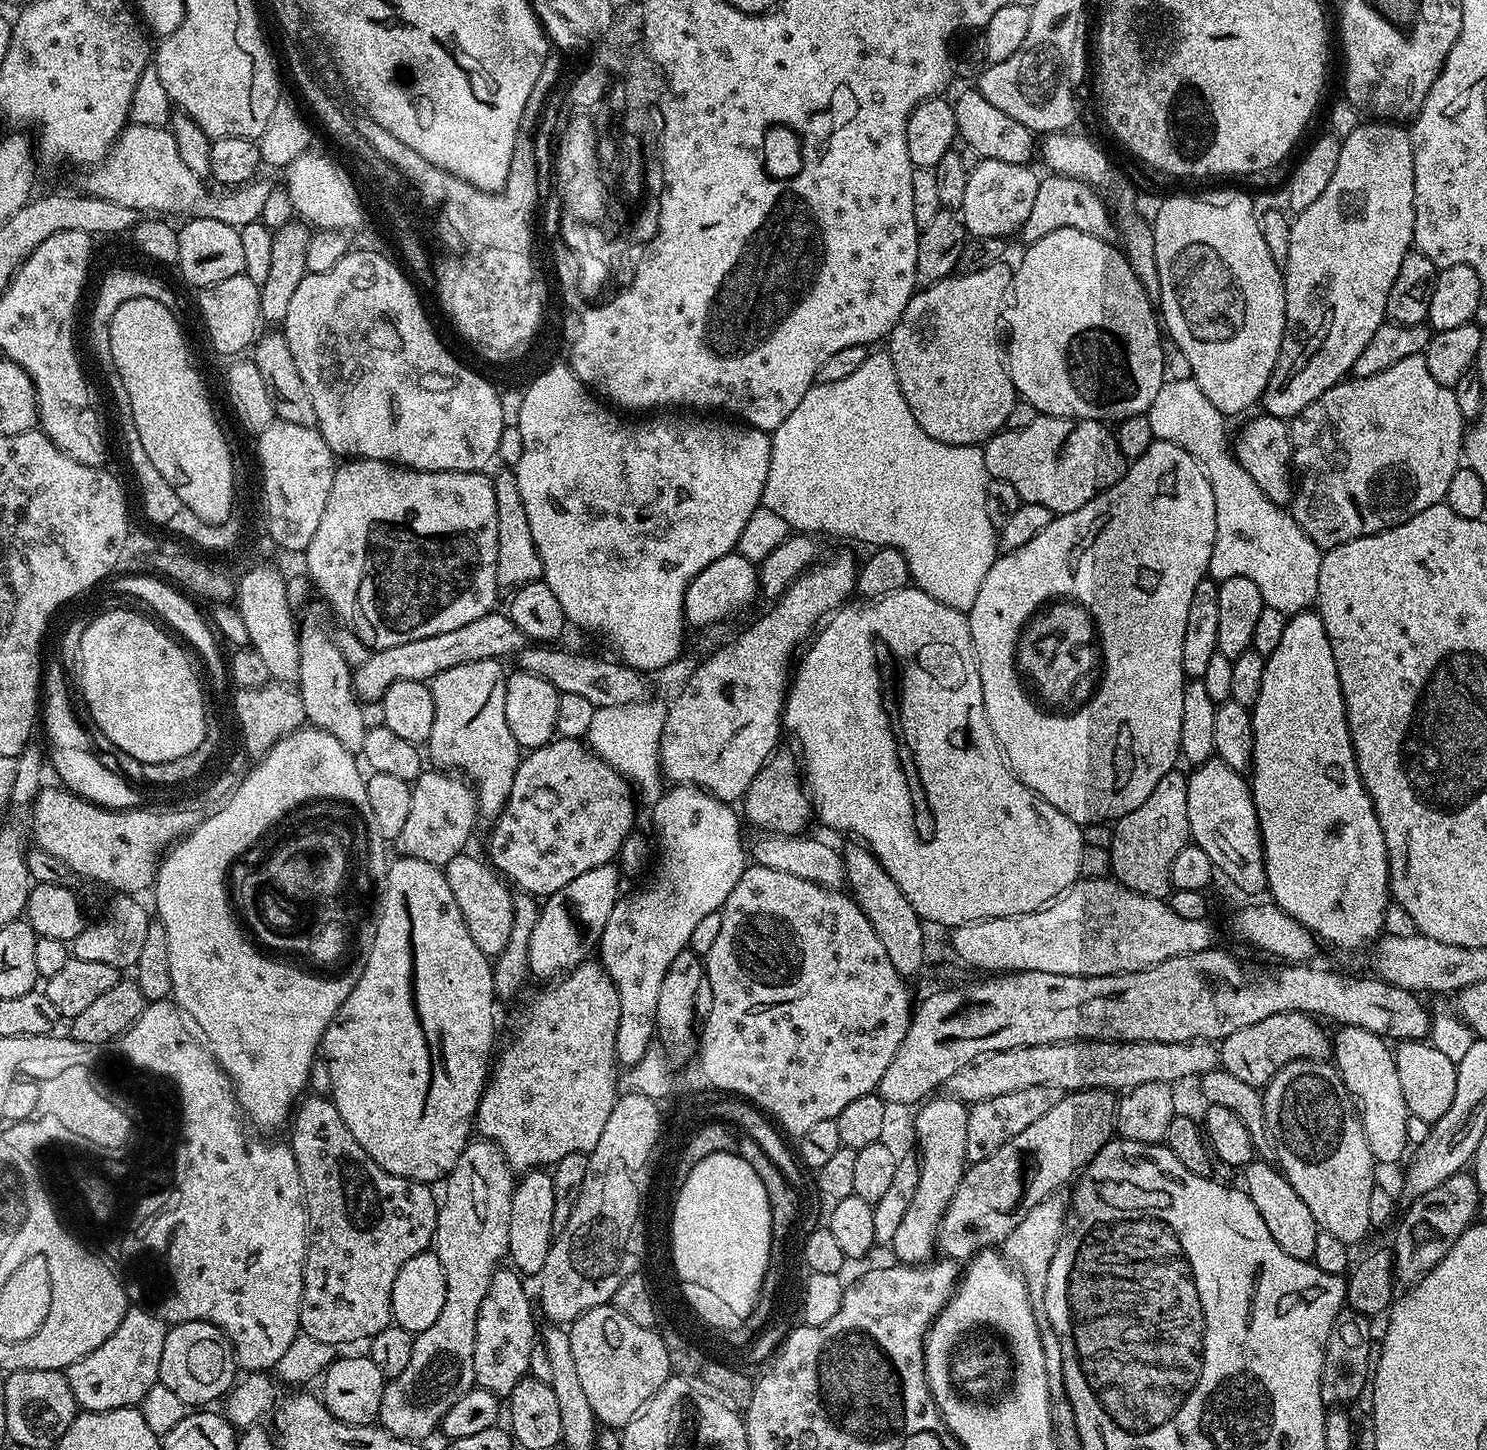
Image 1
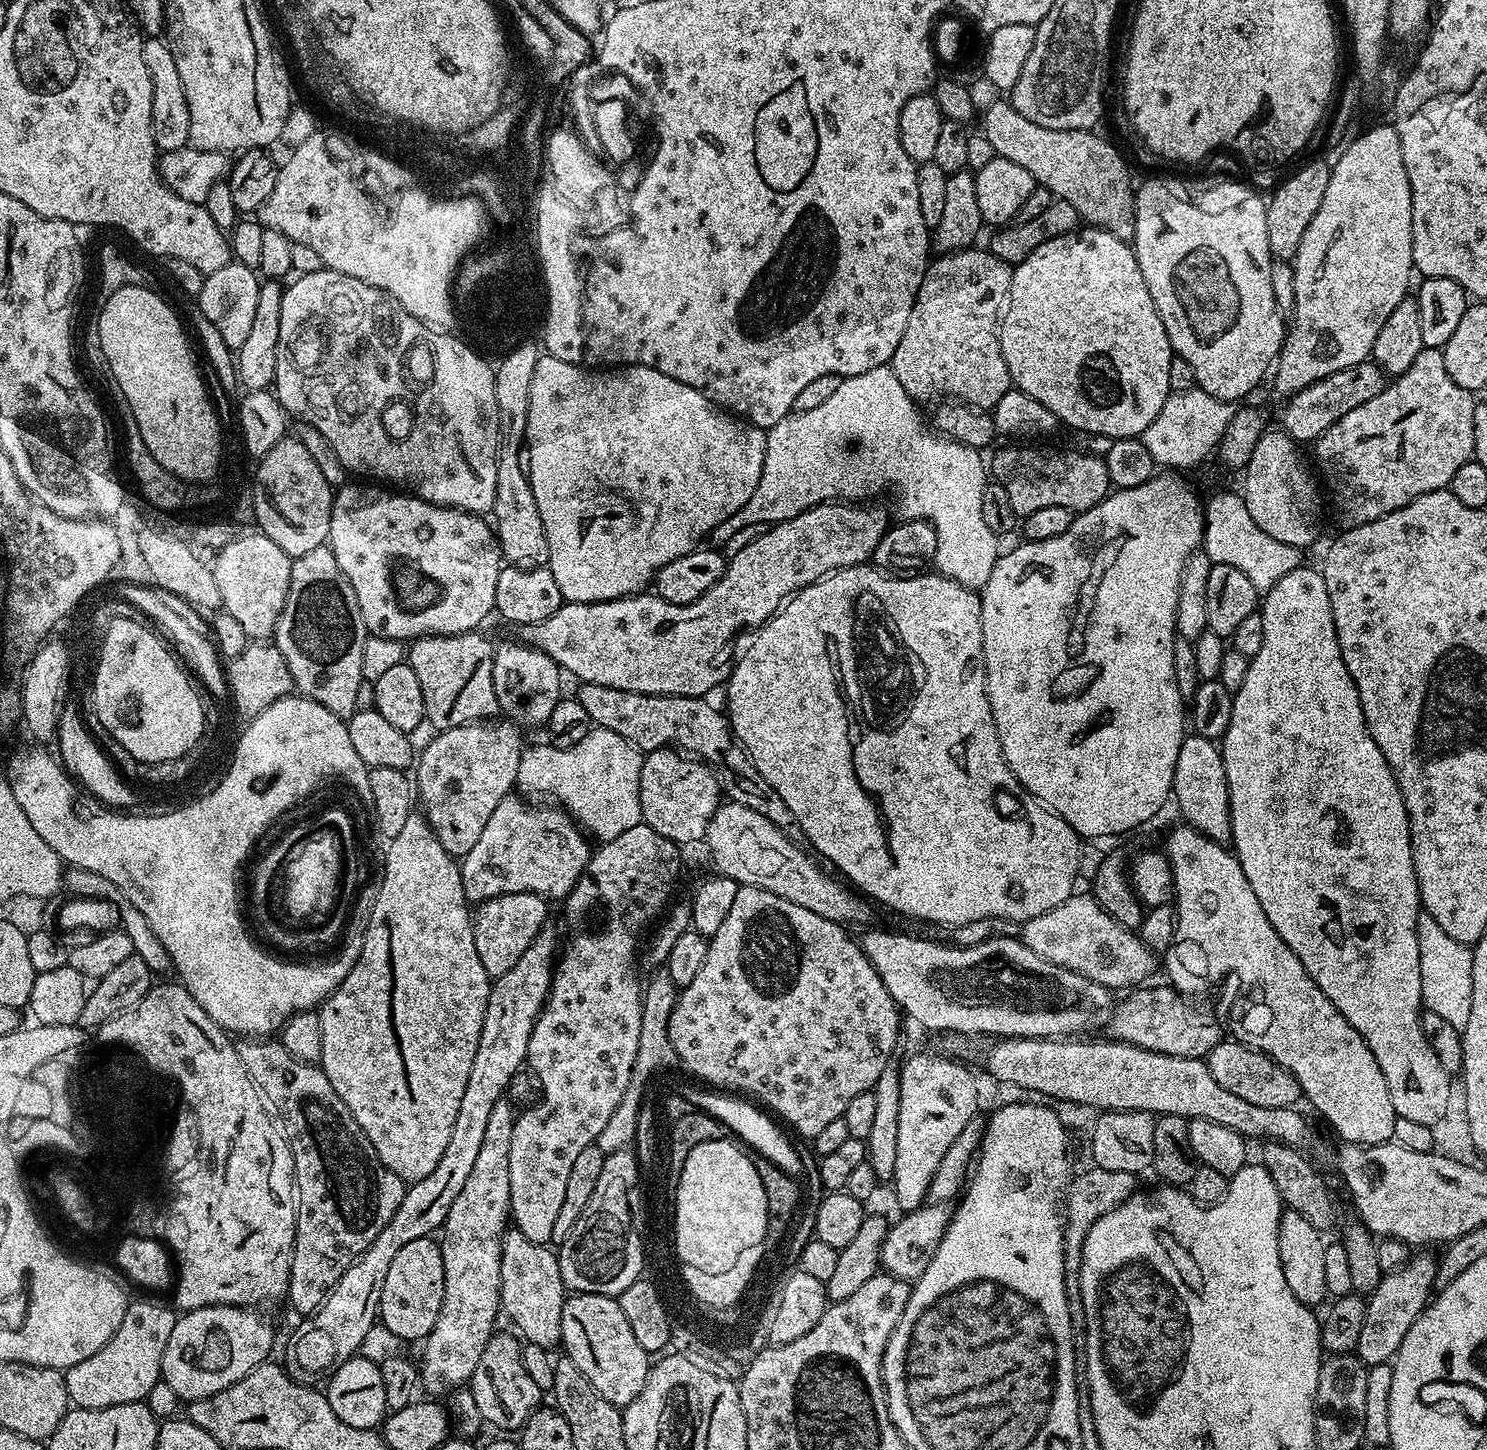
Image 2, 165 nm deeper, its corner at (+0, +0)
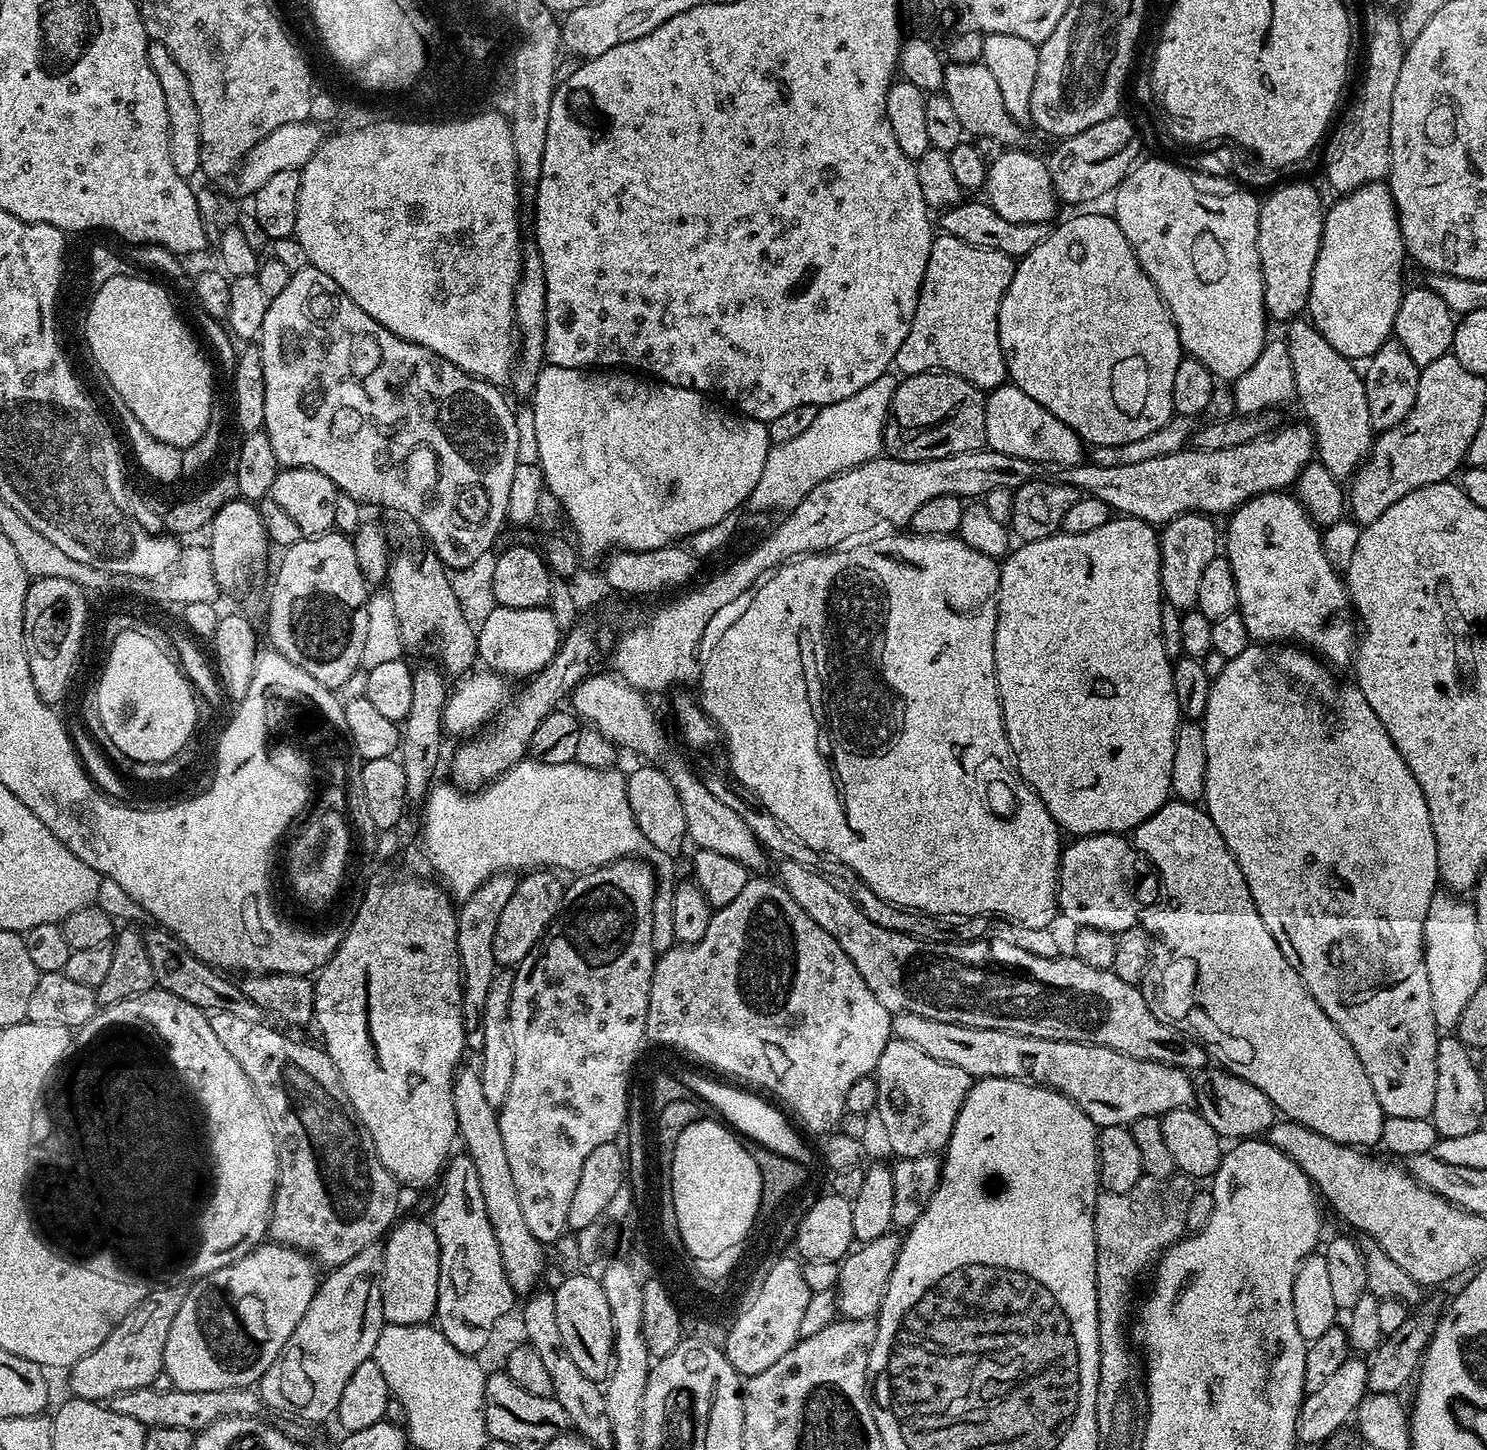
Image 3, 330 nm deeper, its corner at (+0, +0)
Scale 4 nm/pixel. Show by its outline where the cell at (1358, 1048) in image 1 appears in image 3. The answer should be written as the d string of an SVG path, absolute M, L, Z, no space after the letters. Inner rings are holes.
M1169 799L1167 804L1162 805L1153 816L1146 818L1146 822L1142 822L1134 829L1134 847L1146 857L1149 865L1154 869L1160 891L1156 903L1142 917L1142 926L1154 941L1155 963L1157 965L1160 963L1160 973L1156 977L1155 975L1151 977L1152 985L1150 980L1146 988L1147 995L1155 1001L1156 1015L1170 1024L1178 1025L1181 1032L1188 1033L1196 1043L1203 1044L1204 1051L1225 1072L1233 1072L1238 1078L1258 1086L1258 1090L1262 1090L1262 1094L1270 1098L1270 1102L1283 1119L1298 1122L1345 1146L1368 1150L1371 1149L1371 1144L1379 1145L1383 1138L1385 1114L1378 1102L1378 1094L1374 1094L1374 1086L1370 1086L1370 1078L1366 1070L1362 1070L1362 1062L1358 1062L1358 1054L1354 1054L1354 1046L1350 1046L1342 1030L1338 1030L1338 1026L1334 1026L1334 1022L1326 1018L1326 1010L1322 1010L1322 1006L1314 1002L1310 990L1306 990L1294 966L1286 962L1286 954L1282 954L1278 942L1274 942L1274 934L1266 930L1266 922L1262 922L1262 914L1258 914L1254 906L1254 898L1250 898L1250 890L1246 886L1246 878L1242 878L1242 870L1238 870L1238 862L1234 862L1234 858L1229 854L1222 834L1218 834L1218 826L1214 826L1207 811L1187 800Z

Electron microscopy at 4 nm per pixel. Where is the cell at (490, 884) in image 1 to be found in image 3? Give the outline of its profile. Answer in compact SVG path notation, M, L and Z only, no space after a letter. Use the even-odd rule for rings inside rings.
M532 870L519 877L514 894L510 894L510 902L506 902L502 918L498 918L498 926L494 930L494 958L500 968L520 964L544 936L564 897L565 885L560 884L559 878L552 870Z

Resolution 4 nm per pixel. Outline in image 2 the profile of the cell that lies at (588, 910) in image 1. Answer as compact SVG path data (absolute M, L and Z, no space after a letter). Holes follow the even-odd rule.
M545 926L534 938L534 942L530 942L530 946L526 946L526 954L522 954L522 958L518 958L518 963L515 964L514 970L506 970L506 974L497 976L492 980L490 998L486 1006L486 1018L482 1022L482 1038L478 1038L478 1054L474 1054L474 1066L470 1066L470 1078L466 1081L466 1090L462 1093L462 1102L458 1105L458 1115L454 1117L454 1131L450 1134L450 1142L446 1145L446 1150L442 1154L442 1159L439 1160L438 1166L434 1166L434 1171L431 1174L426 1174L426 1178L422 1178L418 1182L408 1184L407 1187L405 1187L402 1202L398 1206L398 1210L394 1210L394 1218L390 1218L390 1222L384 1227L382 1234L378 1234L378 1238L374 1238L374 1242L370 1242L370 1246L362 1253L360 1259L354 1261L354 1263L348 1267L346 1274L342 1274L342 1278L338 1278L338 1282L329 1290L328 1296L321 1302L320 1307L317 1308L311 1316L299 1321L300 1325L293 1330L292 1337L289 1338L288 1345L284 1348L284 1360L282 1359L283 1367L293 1380L303 1381L305 1378L308 1378L304 1376L322 1375L321 1377L323 1377L325 1374L331 1373L332 1369L337 1368L342 1362L346 1362L351 1356L359 1353L360 1347L362 1346L362 1338L366 1338L366 1333L370 1331L370 1326L374 1326L378 1323L382 1284L386 1282L386 1274L390 1271L390 1266L394 1262L398 1250L402 1250L402 1246L406 1246L406 1242L414 1242L415 1240L431 1237L433 1234L439 1233L441 1229L443 1229L446 1214L450 1214L450 1206L454 1206L454 1198L458 1198L458 1193L461 1192L462 1186L466 1186L466 1178L470 1178L470 1170L474 1170L474 1161L478 1159L478 1153L484 1140L486 1121L490 1118L490 1109L494 1106L494 1102L498 1102L502 1099L505 1093L507 1093L508 1087L512 1084L514 1077L521 1075L522 1069L525 1067L528 1058L528 1047L530 1046L530 1034L534 1030L534 1022L540 1017L540 1011L542 1011L544 1004L548 1000L548 992L552 988L552 973L557 959L558 940L556 944L556 932L552 929L552 926Z

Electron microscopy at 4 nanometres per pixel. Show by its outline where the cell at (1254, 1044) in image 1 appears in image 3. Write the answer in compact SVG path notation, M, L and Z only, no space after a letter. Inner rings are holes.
M1205 1066L1195 1073L1194 1104L1220 1137L1228 1139L1229 1136L1232 1142L1263 1137L1278 1119L1276 1107L1262 1090L1258 1090L1258 1086L1238 1078L1233 1072L1225 1072L1219 1066Z

